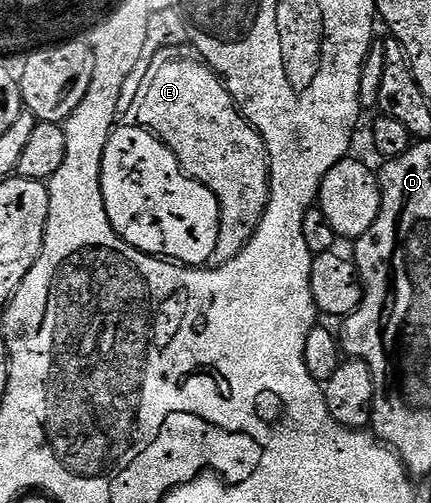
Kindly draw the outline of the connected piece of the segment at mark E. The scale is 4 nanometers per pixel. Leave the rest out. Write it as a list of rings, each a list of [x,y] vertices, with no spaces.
[[[158,61],[143,85],[137,100],[141,123],[145,123],[146,129],[166,144],[171,158],[180,162],[180,167],[190,178],[206,185],[206,189],[214,193],[220,206],[220,228],[214,233],[216,243],[212,247],[211,262],[219,265],[234,261],[234,257],[238,257],[238,253],[242,253],[242,249],[254,237],[268,208],[268,194],[272,190],[268,180],[268,150],[264,138],[248,131],[248,127],[240,123],[240,115],[232,111],[232,103],[228,103],[228,95],[216,87],[216,79],[212,79],[212,75],[200,67],[192,67],[192,63]]]

